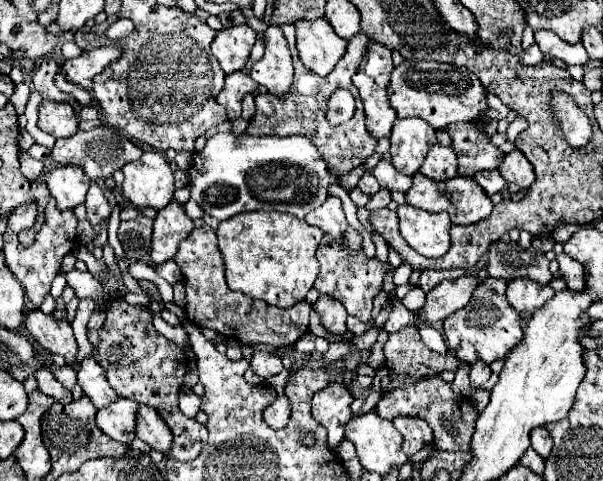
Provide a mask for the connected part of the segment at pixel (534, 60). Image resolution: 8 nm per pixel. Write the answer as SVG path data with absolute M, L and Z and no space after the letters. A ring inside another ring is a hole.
M535 42L529 49L523 51L520 60L523 64L532 66L543 62L543 57L539 57L539 47Z

